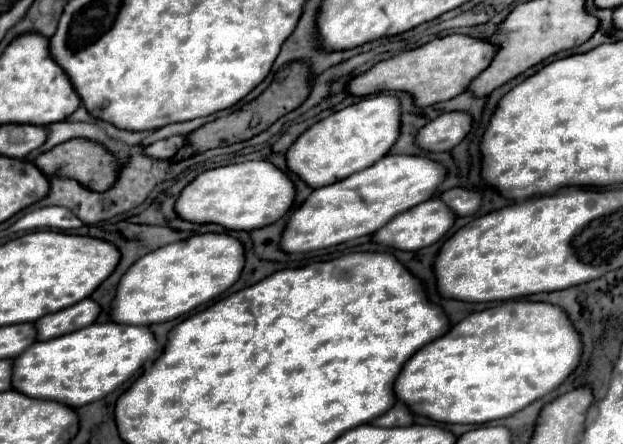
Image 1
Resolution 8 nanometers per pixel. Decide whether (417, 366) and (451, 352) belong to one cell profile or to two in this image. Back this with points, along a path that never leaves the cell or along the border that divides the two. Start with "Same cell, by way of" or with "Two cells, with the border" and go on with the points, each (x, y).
Same cell, by way of (417, 364), (438, 344)

